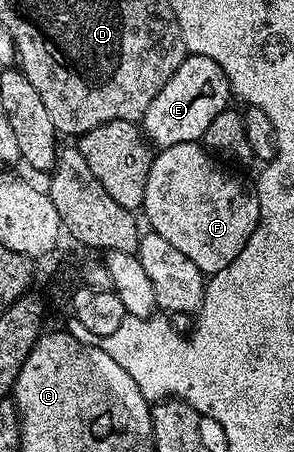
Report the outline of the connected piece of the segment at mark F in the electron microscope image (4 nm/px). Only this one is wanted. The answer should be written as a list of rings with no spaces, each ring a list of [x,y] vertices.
[[[196,142],[163,146],[150,159],[150,171],[144,188],[141,213],[150,221],[149,229],[164,236],[168,244],[184,252],[192,264],[209,276],[228,268],[236,256],[248,244],[252,232],[258,227],[258,199],[246,191],[246,186],[238,178],[233,178],[215,155]]]

